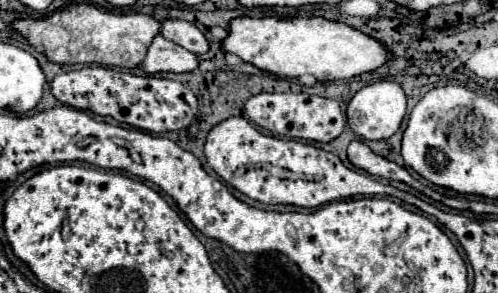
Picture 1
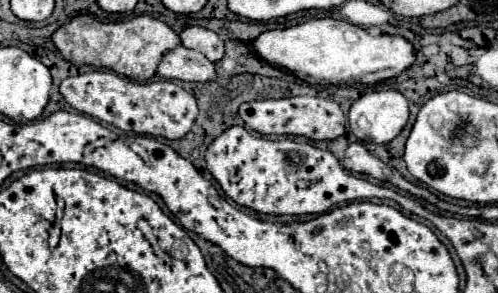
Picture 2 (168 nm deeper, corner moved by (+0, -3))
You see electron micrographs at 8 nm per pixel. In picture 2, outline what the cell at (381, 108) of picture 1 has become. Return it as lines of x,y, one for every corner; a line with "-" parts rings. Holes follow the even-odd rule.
380,90
360,96
348,114
352,134
362,142
388,144
408,122
408,100
398,90

